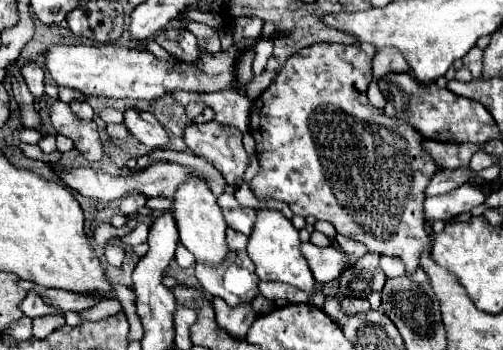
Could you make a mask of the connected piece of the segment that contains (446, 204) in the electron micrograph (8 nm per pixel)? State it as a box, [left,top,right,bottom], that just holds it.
[425,183,485,221]

